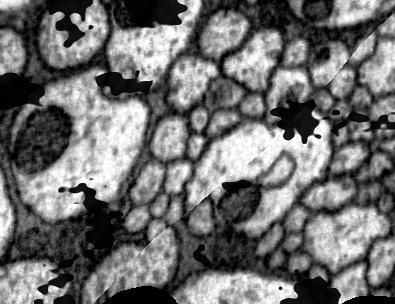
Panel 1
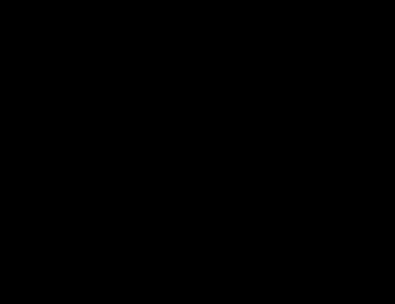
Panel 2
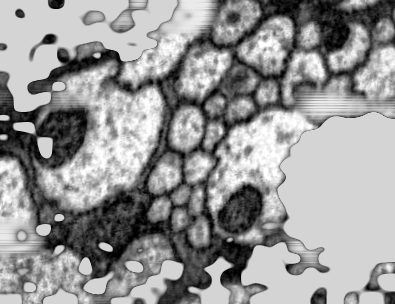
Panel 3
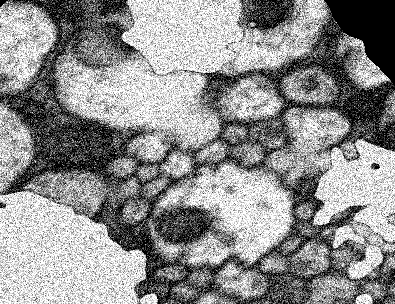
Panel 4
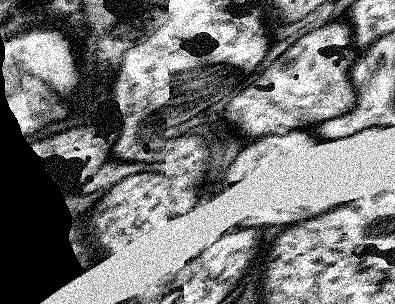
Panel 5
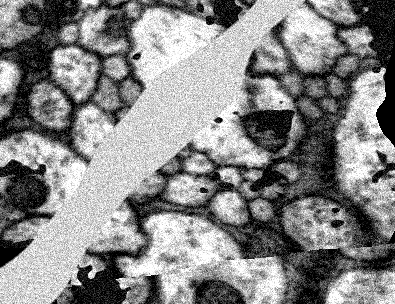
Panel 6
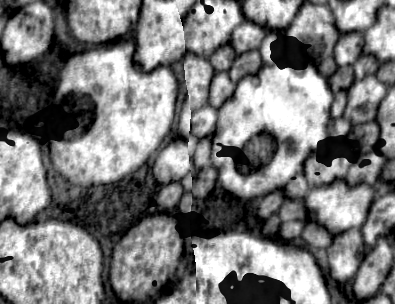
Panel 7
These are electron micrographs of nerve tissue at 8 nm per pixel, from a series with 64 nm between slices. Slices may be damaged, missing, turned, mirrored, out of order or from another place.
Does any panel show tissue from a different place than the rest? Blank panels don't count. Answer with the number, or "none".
5

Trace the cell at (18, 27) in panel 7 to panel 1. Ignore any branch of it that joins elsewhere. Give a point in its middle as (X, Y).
(0, 61)

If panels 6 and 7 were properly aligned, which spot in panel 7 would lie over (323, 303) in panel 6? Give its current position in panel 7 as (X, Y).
(67, 224)

